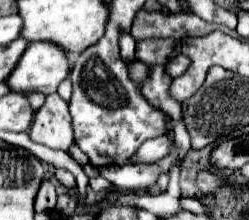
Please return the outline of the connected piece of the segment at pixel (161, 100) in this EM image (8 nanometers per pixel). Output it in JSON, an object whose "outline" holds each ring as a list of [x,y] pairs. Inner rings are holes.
{"outline":[[[151,68],[149,80],[141,84],[141,94],[147,102],[151,102],[155,108],[167,112],[173,122],[181,118],[181,104],[169,98],[169,84],[171,78],[165,74],[165,68]]]}

